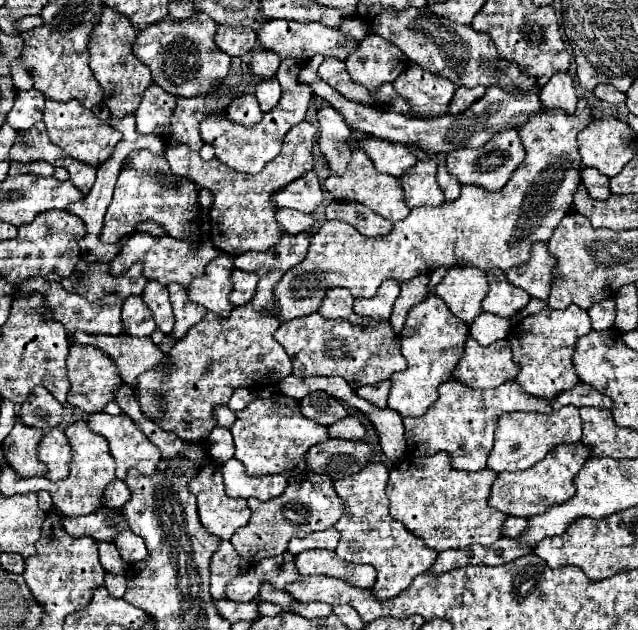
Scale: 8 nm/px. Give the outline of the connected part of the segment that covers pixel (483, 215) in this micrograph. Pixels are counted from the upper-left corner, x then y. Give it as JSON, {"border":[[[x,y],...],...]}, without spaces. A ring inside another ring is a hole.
{"border":[[[586,99],[578,101],[574,115],[542,107],[524,125],[518,125],[526,157],[500,193],[466,185],[462,187],[462,195],[452,203],[412,209],[404,221],[392,227],[388,237],[370,239],[348,223],[324,221],[310,239],[306,259],[288,269],[274,287],[274,313],[280,323],[318,311],[330,287],[344,287],[354,297],[372,297],[380,283],[390,277],[410,281],[420,273],[432,273],[456,261],[482,271],[508,271],[514,265],[526,263],[532,245],[548,243],[556,225],[572,207],[572,195],[580,185],[582,171],[576,135],[590,121],[594,121],[594,115]]]}

